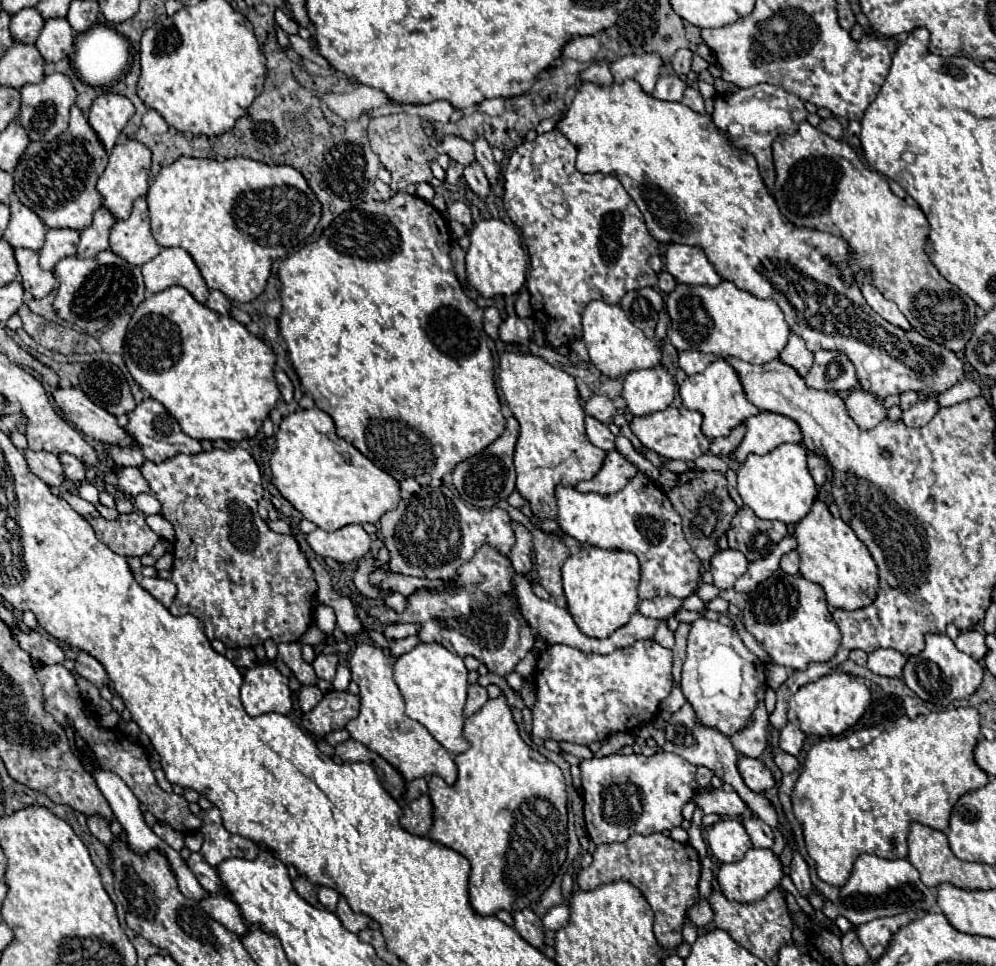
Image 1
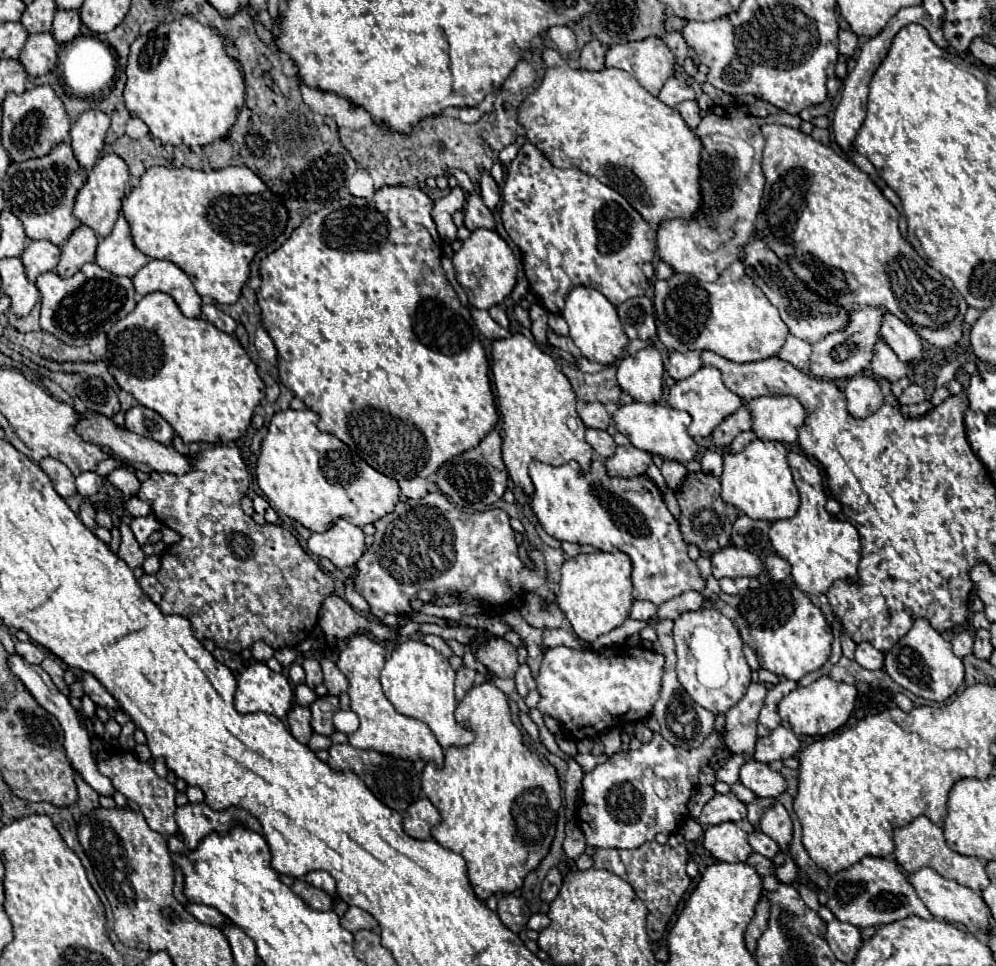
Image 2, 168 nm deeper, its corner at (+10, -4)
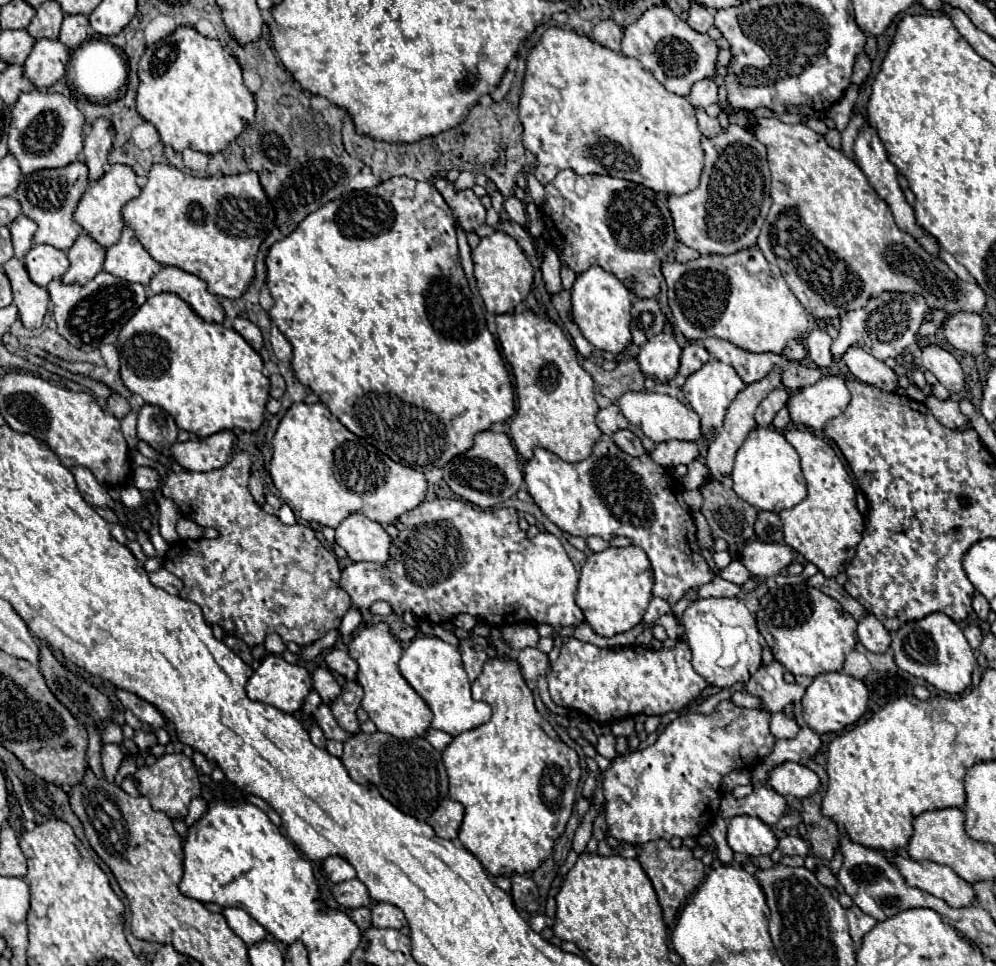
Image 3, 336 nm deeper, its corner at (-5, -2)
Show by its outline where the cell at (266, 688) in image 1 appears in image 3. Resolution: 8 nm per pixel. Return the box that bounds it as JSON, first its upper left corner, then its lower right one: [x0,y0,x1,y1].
[246,655,312,715]

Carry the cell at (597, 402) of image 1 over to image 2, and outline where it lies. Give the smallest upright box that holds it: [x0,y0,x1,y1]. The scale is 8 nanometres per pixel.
[579,403,611,429]

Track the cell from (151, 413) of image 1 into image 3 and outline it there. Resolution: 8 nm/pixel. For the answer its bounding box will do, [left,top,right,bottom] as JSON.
[138,405,178,447]

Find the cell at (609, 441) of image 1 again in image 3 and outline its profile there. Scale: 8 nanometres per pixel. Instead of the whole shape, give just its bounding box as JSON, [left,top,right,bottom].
[612,429,646,457]

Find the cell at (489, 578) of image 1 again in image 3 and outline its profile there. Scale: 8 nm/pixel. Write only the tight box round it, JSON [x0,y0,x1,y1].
[516,649,550,681]

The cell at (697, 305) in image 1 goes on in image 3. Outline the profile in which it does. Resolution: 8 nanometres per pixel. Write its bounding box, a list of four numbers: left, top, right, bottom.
[662,249,808,353]

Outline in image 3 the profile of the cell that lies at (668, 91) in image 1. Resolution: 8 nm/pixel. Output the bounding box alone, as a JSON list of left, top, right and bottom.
[686,79,718,107]

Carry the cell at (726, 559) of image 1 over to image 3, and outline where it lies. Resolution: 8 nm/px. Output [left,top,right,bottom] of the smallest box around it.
[738,541,796,577]

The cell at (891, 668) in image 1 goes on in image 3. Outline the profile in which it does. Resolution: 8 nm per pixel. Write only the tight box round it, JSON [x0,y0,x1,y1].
[858,615,890,653]

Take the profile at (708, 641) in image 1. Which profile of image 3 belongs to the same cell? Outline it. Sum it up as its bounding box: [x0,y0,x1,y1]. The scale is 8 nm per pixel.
[684,597,760,689]

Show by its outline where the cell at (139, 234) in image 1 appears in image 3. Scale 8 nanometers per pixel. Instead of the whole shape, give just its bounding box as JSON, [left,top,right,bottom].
[104,225,162,285]

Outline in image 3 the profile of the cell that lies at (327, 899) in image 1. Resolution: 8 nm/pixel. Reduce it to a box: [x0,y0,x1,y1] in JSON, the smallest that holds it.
[324,857,356,883]

